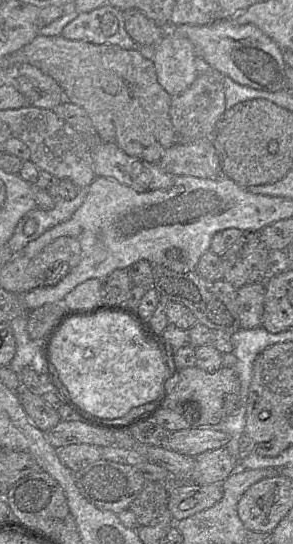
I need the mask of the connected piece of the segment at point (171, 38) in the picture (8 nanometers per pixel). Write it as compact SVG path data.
M167 29L155 47L154 65L159 83L175 96L185 91L199 75L194 44L186 37Z

